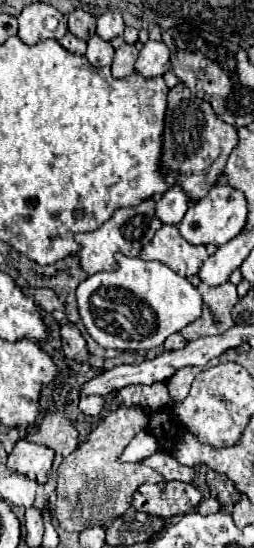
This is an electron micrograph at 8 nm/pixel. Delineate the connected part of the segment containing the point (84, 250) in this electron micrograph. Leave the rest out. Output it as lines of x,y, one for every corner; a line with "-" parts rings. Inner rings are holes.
143,201
135,207
123,207
117,209
113,213
113,217
103,223
97,231
91,233
83,233
77,235
75,241
79,243
81,251
79,251
79,265
83,271
87,271
89,275
99,273
99,271
113,271
117,267
115,263
115,253
121,251
127,257
137,257
139,251
151,241
151,235
155,235
155,231
161,227
159,219
155,219
155,201

